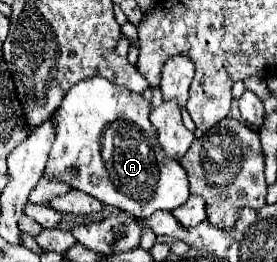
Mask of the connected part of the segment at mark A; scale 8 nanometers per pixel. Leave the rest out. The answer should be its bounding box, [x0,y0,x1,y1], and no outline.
[46,76,190,218]

